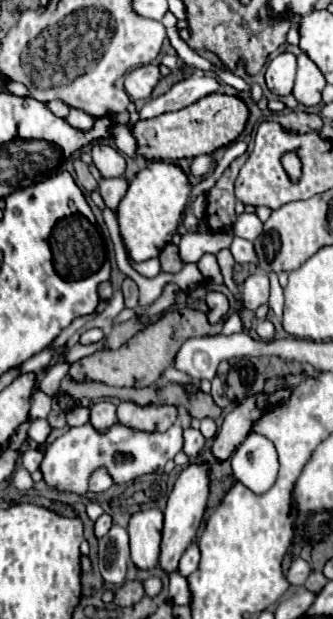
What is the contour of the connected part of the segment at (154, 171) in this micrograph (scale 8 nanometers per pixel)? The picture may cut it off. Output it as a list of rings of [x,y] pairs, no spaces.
[[[151,161],[147,165],[149,167],[141,169],[137,177],[129,183],[127,195],[119,203],[119,217],[117,217],[123,243],[131,259],[137,263],[157,257],[161,249],[171,241],[191,193],[189,177],[179,165],[165,161]]]

